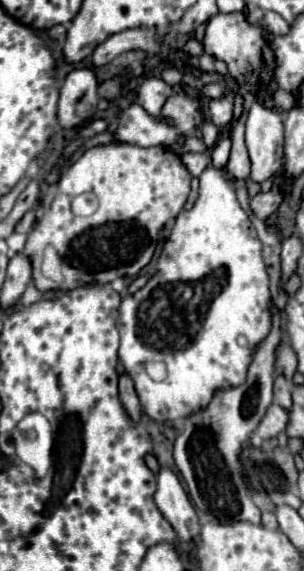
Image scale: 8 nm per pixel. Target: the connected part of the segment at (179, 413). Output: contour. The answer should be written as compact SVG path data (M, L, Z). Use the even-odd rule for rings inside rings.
M207 167L201 175L199 175L199 195L193 203L193 207L189 211L181 211L177 221L175 221L175 227L163 247L163 253L157 261L157 271L153 273L153 277L147 281L145 287L141 287L137 293L133 295L127 295L121 305L119 305L119 317L117 317L117 329L119 329L119 335L121 335L121 347L119 347L119 363L123 365L123 369L127 371L127 375L133 379L135 383L135 391L137 391L137 397L141 401L141 407L143 411L155 419L155 421L175 421L175 419L183 419L183 417L189 417L191 413L195 411L201 411L209 405L213 393L217 389L229 389L229 387L237 387L241 383L245 383L245 375L247 375L247 367L251 363L251 353L255 351L255 347L269 335L271 331L271 313L269 313L269 275L265 271L265 263L263 263L263 257L261 257L261 241L257 239L257 231L249 219L249 215L241 209L241 205L237 203L237 195L235 195L235 189L225 181L223 173L215 167ZM149 361L161 361L165 363L165 379L161 381L153 381L147 373L147 363Z

